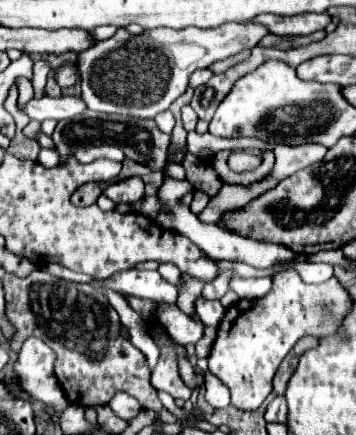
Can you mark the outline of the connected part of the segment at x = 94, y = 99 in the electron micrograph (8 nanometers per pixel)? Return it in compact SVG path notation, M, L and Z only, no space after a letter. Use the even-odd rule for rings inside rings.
M223 23L211 29L187 27L181 31L161 27L143 31L141 35L119 29L111 39L99 41L93 49L79 53L81 99L91 111L155 119L157 113L167 111L169 105L185 93L193 71L243 51L245 37L247 49L253 49L267 33L269 29L257 23Z

